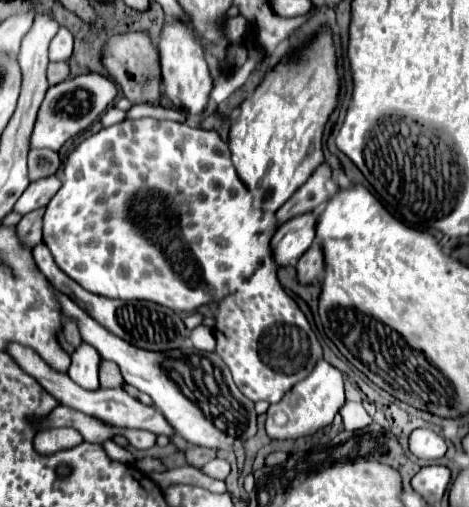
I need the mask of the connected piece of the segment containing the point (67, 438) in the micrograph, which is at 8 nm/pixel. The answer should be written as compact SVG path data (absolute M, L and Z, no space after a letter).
M53 428L35 434L35 450L41 454L51 454L57 450L70 449L83 441L83 438L74 428Z

